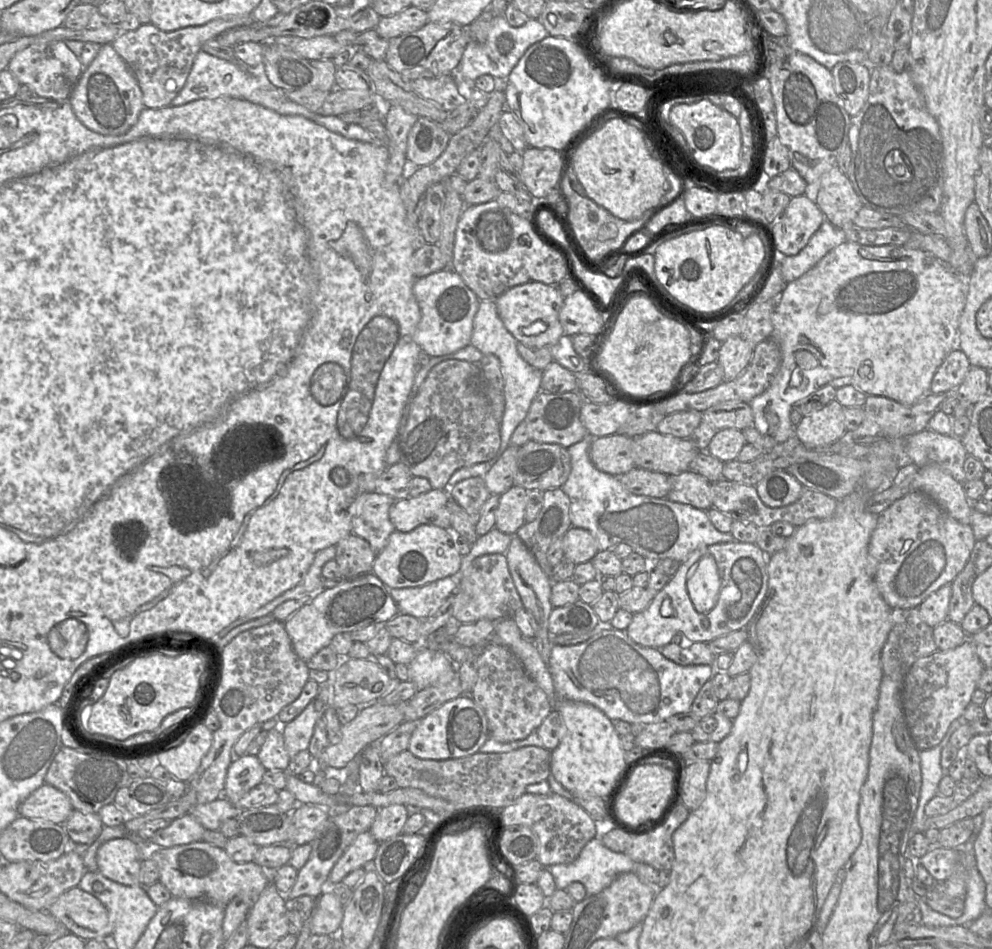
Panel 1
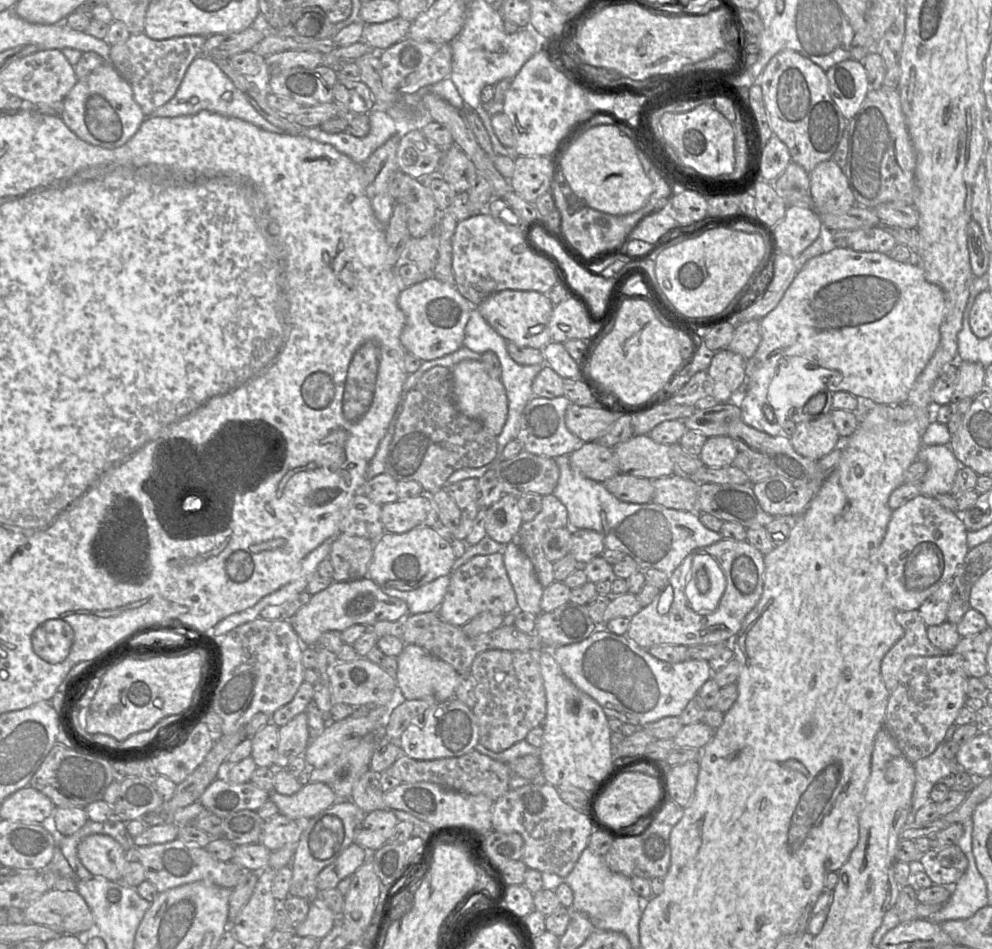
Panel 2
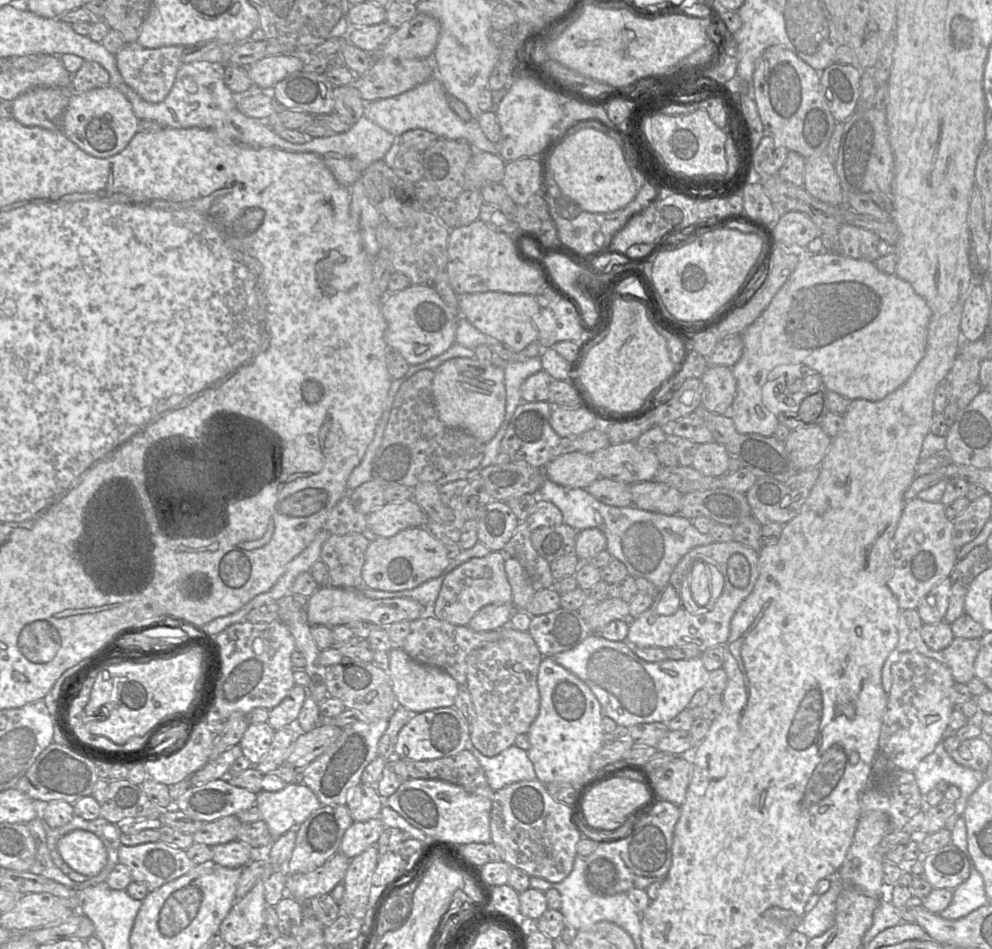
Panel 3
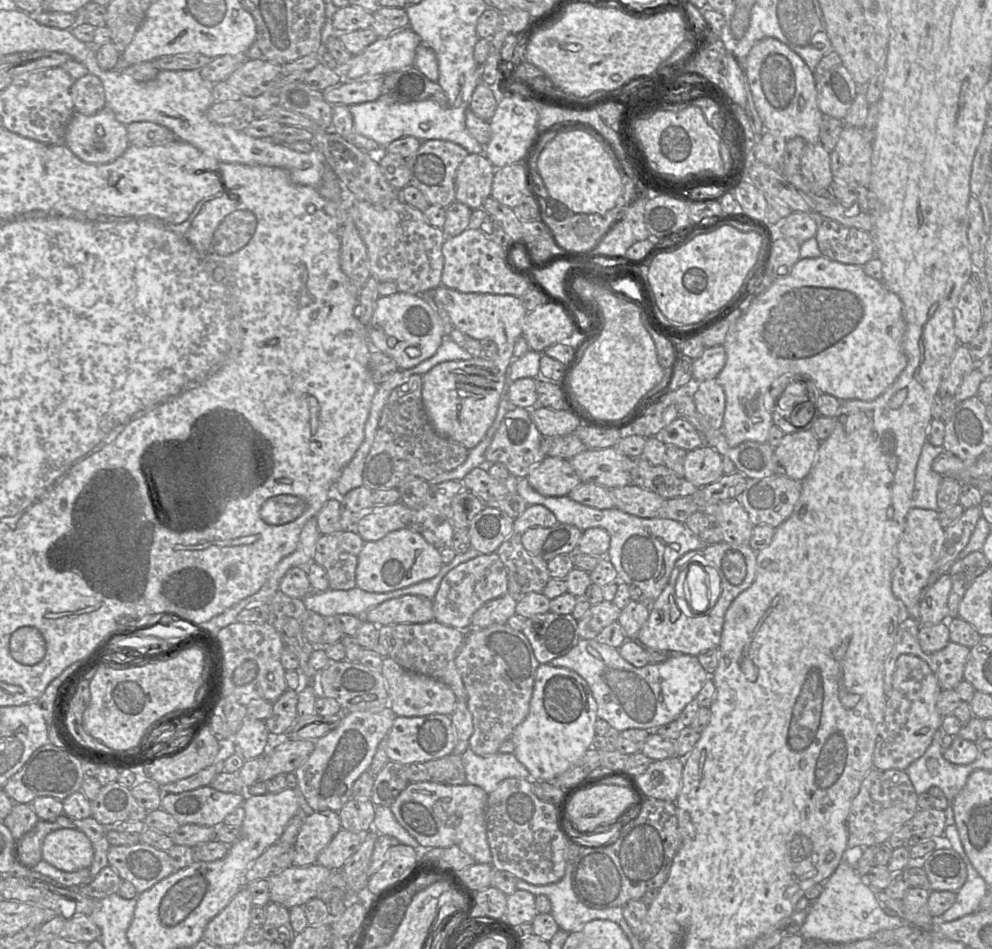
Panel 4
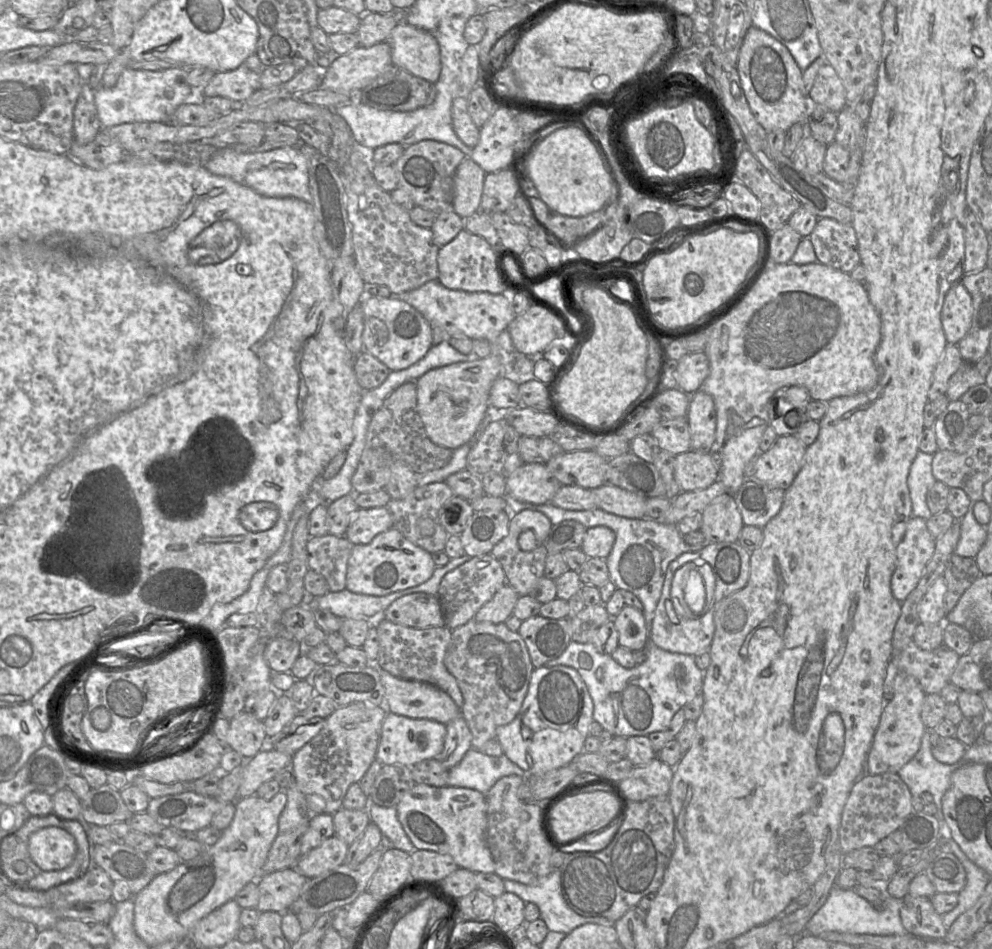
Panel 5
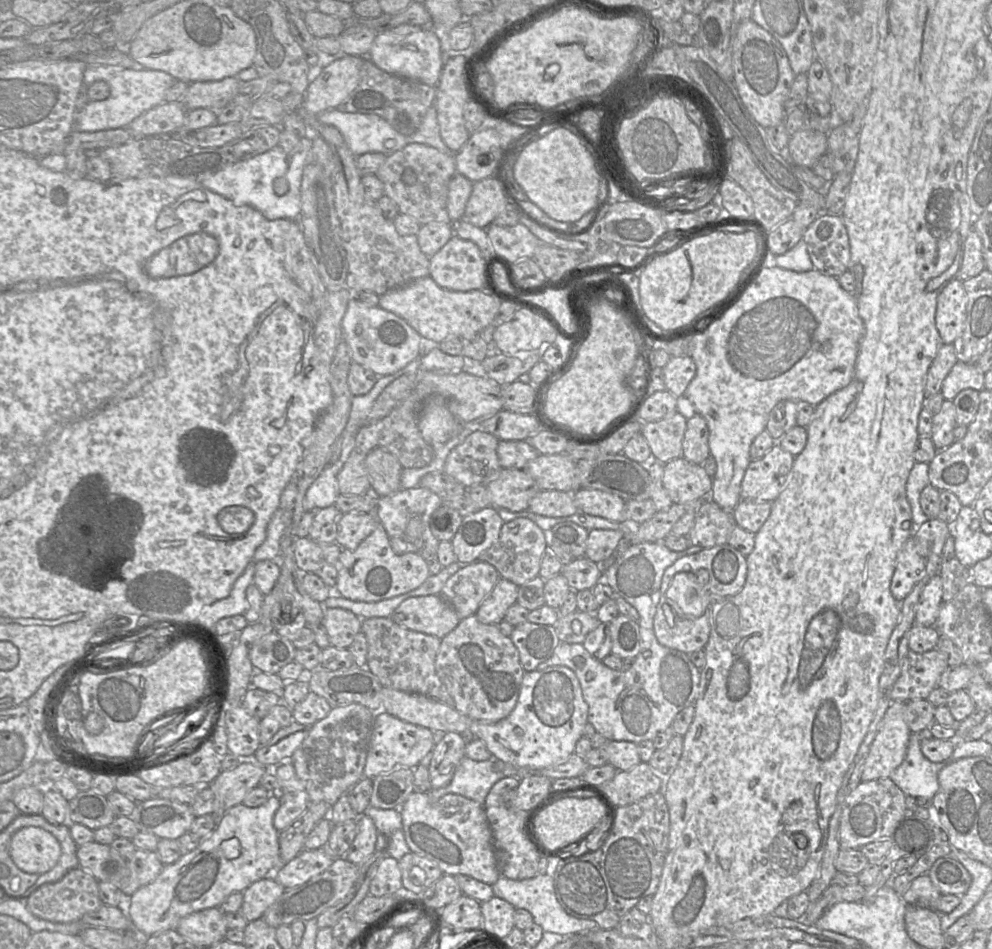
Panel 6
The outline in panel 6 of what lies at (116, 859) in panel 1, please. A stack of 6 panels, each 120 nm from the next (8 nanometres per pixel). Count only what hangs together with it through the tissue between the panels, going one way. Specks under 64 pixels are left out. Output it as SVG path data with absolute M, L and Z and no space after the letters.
M28 826L13 834L10 855L21 871L42 875L58 863L61 846L50 832Z

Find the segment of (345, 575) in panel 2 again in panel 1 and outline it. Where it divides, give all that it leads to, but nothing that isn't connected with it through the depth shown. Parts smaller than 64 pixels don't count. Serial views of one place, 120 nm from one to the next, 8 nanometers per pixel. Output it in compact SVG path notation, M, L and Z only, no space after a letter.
M352 533L336 544L334 560L339 566L339 576L344 580L372 573L375 559L376 554L371 545Z

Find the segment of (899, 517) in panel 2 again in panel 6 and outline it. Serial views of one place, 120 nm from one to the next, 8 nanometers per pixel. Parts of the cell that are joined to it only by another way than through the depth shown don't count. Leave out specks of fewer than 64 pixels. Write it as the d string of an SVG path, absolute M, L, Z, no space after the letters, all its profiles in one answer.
M909 537L897 554L896 568L890 584L891 593L897 601L901 602L914 585L923 579L926 571L926 559L918 552L918 542L915 538Z

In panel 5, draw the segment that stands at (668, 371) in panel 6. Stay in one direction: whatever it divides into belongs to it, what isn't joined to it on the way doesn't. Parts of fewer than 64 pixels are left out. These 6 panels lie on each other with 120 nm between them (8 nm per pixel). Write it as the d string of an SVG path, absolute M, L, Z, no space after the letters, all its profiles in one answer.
M704 351L687 353L677 361L677 387L686 394L694 394L701 389L709 371L709 359Z

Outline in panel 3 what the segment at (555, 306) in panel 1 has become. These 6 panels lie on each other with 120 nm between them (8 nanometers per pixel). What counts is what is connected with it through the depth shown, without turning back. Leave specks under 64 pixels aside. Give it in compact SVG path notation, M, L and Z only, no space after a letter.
M487 291L458 295L460 316L467 319L475 328L520 352L528 344L537 342L538 330L535 317L539 314L539 306L534 295L511 294L500 291Z

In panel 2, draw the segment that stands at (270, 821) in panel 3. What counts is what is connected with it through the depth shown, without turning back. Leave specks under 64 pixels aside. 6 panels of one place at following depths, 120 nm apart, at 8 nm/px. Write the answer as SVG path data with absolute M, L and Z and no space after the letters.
M308 783L293 795L282 795L276 791L269 793L279 814L291 819L312 818L337 802L334 791L325 783Z

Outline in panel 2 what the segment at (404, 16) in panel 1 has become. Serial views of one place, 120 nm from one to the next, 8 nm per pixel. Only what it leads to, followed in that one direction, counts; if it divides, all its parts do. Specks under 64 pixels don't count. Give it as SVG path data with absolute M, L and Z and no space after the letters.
M398 16L382 23L365 24L361 40L370 45L374 51L384 51L407 37L412 22Z

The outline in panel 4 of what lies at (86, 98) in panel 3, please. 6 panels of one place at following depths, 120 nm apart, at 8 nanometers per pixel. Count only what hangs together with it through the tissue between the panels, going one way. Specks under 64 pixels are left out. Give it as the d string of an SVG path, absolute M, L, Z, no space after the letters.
M107 107L93 115L74 112L67 126L65 144L79 159L92 164L112 162L130 146L126 125L120 123Z

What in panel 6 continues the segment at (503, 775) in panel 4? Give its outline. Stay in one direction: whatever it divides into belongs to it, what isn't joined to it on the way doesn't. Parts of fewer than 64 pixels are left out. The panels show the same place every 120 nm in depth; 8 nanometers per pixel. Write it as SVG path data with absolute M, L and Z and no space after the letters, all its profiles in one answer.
M466 756L463 757L450 783L445 787L428 792L431 803L436 803L442 796L452 793L484 805L492 786L504 778L503 774L495 769L496 760L475 761Z

